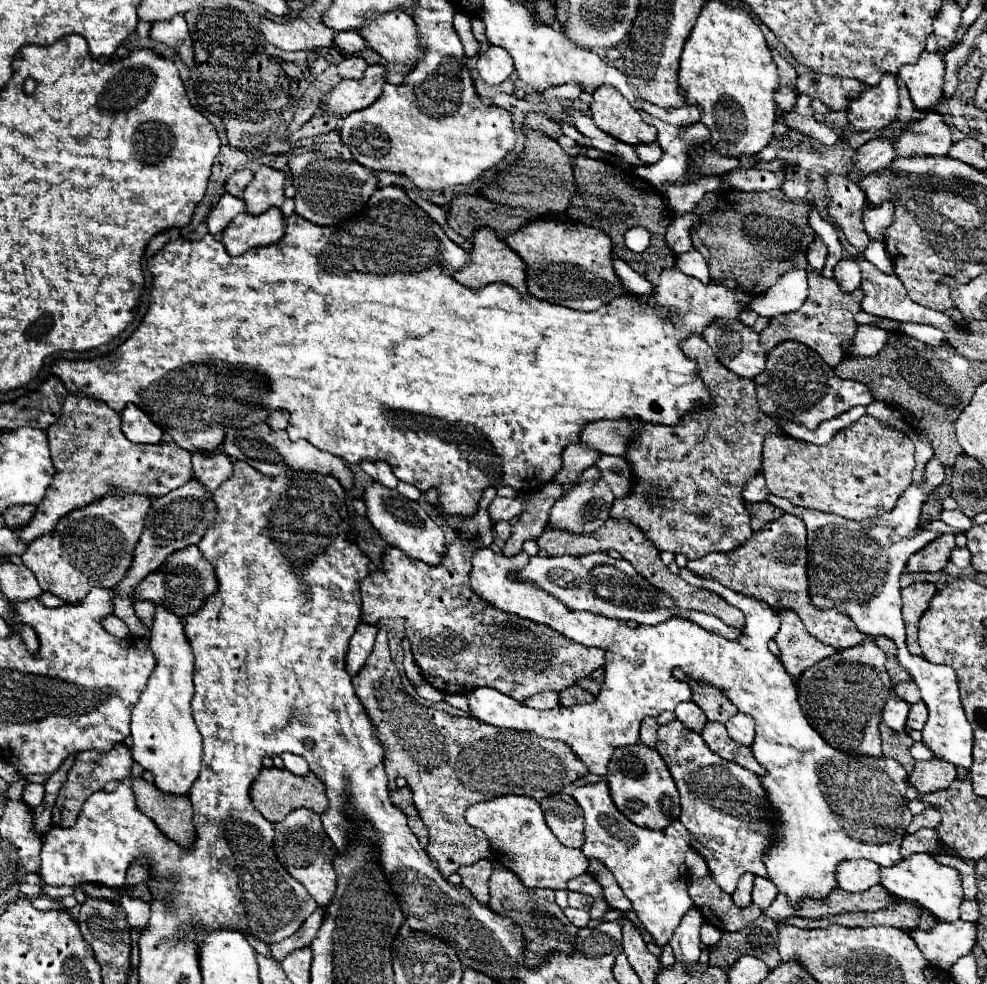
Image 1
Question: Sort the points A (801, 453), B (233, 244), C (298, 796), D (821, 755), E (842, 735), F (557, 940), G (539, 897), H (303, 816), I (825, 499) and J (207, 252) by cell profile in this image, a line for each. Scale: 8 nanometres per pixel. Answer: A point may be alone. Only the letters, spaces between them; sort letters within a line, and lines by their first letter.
A I
B
C
D
E
F G
H
J

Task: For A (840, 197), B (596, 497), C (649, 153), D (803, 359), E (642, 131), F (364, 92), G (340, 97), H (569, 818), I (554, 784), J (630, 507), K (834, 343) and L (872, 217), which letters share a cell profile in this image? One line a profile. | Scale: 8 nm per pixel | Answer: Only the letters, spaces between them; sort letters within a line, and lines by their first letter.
A
B
C
D
E
F G
H
I
J
K
L

